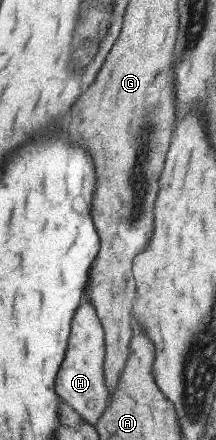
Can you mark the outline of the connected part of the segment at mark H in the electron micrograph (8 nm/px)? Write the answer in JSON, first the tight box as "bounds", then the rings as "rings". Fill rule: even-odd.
{"bounds":[53,302,107,424],"rings":[[[87,302],[79,306],[79,310],[75,312],[71,320],[71,332],[69,332],[65,358],[57,370],[53,388],[59,400],[69,404],[79,414],[79,418],[89,424],[95,422],[105,408],[107,388],[103,382],[103,332],[95,316],[95,310]]]}

